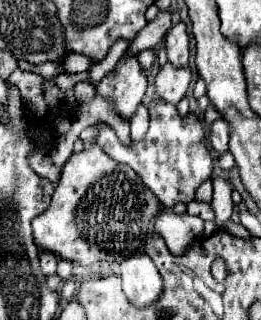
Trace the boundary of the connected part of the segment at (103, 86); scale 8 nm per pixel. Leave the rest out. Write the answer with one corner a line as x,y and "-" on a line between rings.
126,52
114,70
100,80
96,90
116,104
120,116
130,118
146,92
146,74
138,64
138,58

